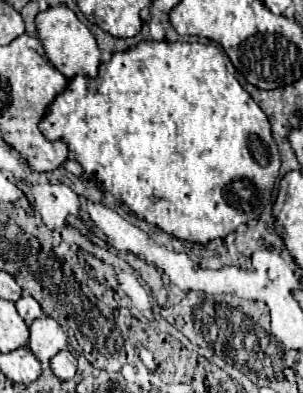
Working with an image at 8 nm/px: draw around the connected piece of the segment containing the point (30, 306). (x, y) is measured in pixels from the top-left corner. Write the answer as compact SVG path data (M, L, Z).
M22 295L16 301L16 309L18 309L20 317L26 321L26 325L30 325L34 319L38 319L42 315L42 307L36 303L36 299L32 295Z

